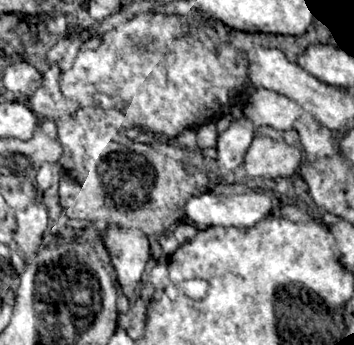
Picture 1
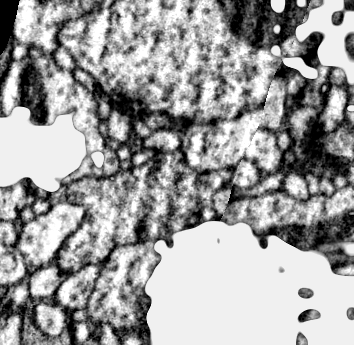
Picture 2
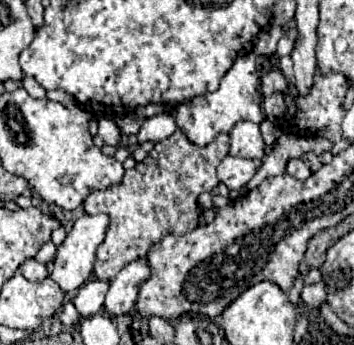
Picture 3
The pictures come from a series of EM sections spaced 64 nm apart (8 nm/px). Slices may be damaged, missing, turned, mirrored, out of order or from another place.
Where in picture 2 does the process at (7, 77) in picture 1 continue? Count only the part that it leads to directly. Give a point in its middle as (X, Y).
(73, 295)

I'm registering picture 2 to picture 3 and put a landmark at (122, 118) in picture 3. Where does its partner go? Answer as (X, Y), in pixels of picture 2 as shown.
(136, 119)

